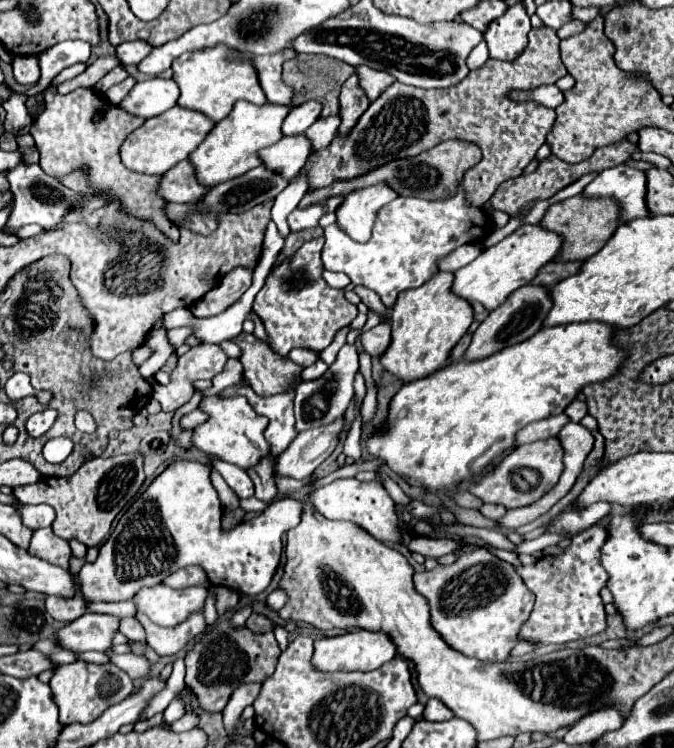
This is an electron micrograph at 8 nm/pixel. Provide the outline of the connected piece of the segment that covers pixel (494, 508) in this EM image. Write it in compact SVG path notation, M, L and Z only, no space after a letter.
M488 503L488 505L482 505L482 509L480 509L480 513L484 515L484 517L488 517L488 519L494 519L494 521L498 521L504 513L506 513L508 509L504 507L504 505L492 505L492 503Z

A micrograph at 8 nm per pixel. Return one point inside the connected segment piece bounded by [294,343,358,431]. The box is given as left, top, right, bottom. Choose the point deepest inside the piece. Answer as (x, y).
(320, 402)

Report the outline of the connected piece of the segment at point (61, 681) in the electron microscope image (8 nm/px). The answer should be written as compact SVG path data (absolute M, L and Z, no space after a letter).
M74 661L70 665L60 665L54 671L54 677L50 679L50 687L56 699L56 705L60 709L60 721L64 725L68 723L90 723L96 717L100 717L112 703L120 703L126 699L134 683L126 671L122 671L114 663L84 663L84 661Z

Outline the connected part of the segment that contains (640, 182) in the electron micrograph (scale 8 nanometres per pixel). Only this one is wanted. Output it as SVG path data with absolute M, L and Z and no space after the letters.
M616 165L598 173L598 177L582 191L586 199L608 197L620 207L620 221L628 223L640 217L650 217L646 203L646 175L644 171Z

